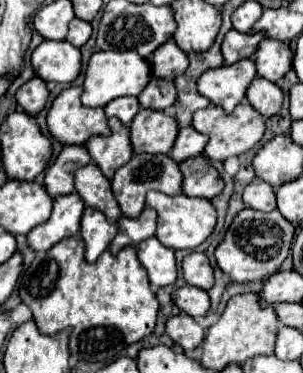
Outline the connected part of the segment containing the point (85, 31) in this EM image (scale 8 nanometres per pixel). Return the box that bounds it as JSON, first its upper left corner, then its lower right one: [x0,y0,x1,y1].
[67,18,91,48]

